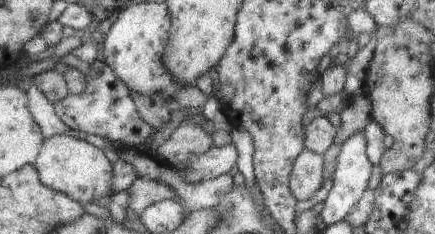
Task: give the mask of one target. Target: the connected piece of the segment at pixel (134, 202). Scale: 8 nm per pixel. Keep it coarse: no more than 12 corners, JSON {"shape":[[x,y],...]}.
{"shape":[[142,179],[129,190],[129,210],[138,218],[154,203],[177,198],[157,179]]}

